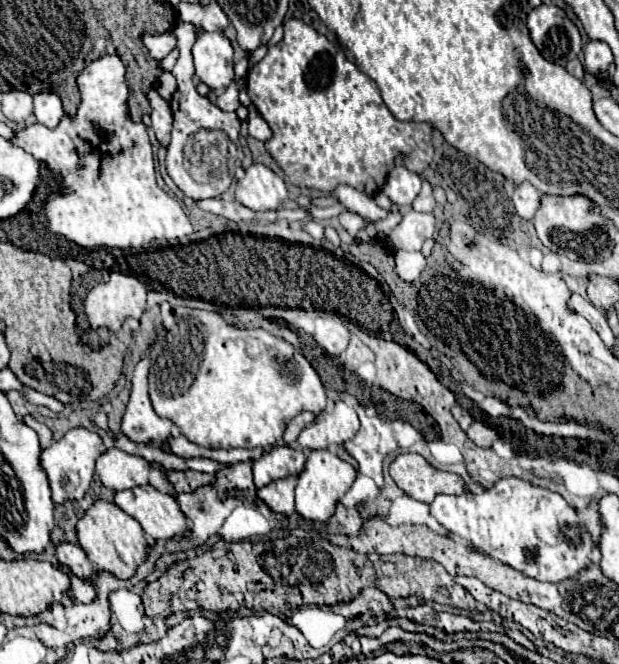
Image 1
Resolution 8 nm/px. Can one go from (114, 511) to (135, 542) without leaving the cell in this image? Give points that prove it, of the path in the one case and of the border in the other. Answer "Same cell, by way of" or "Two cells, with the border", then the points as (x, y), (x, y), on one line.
Same cell, by way of (118, 529)

